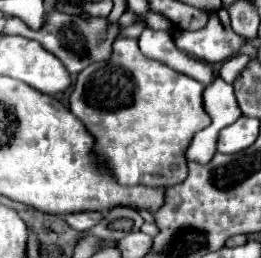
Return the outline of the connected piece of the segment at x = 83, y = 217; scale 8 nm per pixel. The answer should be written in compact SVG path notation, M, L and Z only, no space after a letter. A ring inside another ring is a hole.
M78 212L78 214L68 214L64 218L72 228L76 228L80 232L88 232L104 218L104 214L102 212Z

